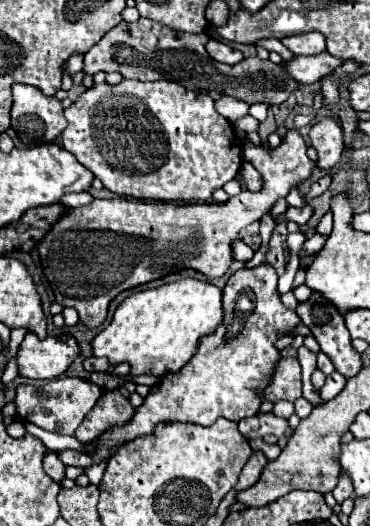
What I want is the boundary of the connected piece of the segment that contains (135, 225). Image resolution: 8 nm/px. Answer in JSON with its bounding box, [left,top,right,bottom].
[37,131,317,327]

